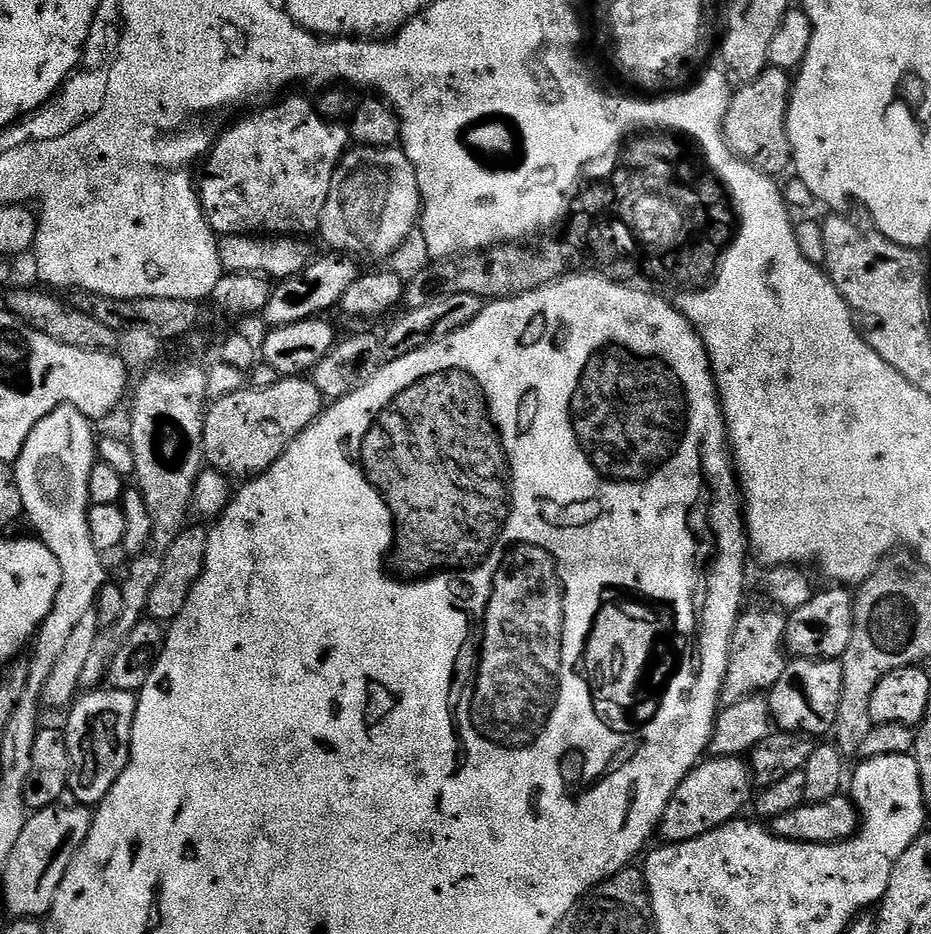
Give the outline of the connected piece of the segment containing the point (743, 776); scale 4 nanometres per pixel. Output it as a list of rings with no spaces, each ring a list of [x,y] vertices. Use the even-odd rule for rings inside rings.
[[[717,756],[705,759],[692,768],[678,790],[674,790],[660,820],[659,839],[665,844],[681,844],[702,834],[710,834],[710,830],[718,830],[723,824],[737,819],[747,804],[749,807],[753,796],[752,769],[741,757]]]

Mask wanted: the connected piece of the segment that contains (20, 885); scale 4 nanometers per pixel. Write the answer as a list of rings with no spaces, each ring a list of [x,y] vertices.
[[[88,806],[64,807],[43,808],[41,812],[31,813],[26,826],[22,826],[22,834],[10,854],[10,862],[6,862],[6,874],[2,878],[4,908],[9,917],[44,918],[54,906],[54,894],[58,894],[58,886],[62,886],[62,878],[66,870],[70,870],[74,854],[78,854],[86,842],[94,815]]]

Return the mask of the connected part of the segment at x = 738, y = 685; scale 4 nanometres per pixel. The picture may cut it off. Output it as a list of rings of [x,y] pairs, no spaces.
[[[775,606],[768,608],[752,608],[741,611],[740,617],[736,620],[736,625],[730,638],[728,647],[728,665],[726,666],[726,678],[722,682],[720,691],[720,704],[727,706],[734,702],[742,702],[742,698],[750,698],[757,694],[767,693],[782,678],[782,670],[790,663],[784,647],[784,635],[788,625],[785,613]]]

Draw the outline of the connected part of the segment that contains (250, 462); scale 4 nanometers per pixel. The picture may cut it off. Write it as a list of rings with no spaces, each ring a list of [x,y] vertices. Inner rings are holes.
[[[285,376],[265,389],[246,386],[241,392],[212,400],[204,413],[204,459],[226,477],[255,478],[319,418],[325,407],[324,393],[304,376]]]

